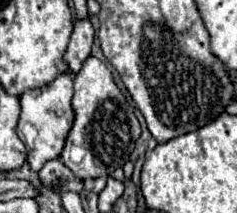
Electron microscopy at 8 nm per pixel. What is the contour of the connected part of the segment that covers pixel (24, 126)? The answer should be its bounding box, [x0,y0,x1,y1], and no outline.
[18,73,74,171]

